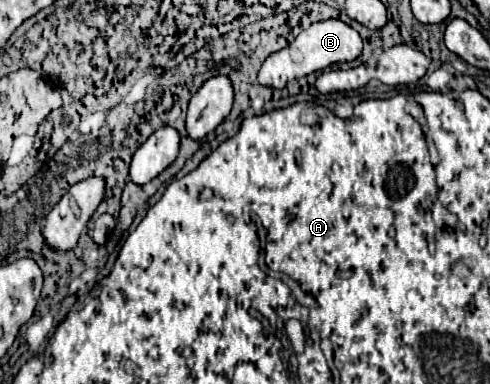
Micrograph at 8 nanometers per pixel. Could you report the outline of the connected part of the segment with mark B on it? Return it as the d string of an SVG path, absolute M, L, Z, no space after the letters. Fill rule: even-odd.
M337 19L319 21L319 23L313 23L309 29L305 29L289 47L285 47L265 59L265 63L259 71L259 83L263 87L283 89L287 85L287 81L293 77L305 77L313 71L323 71L335 63L355 61L361 55L361 49L363 49L363 43L355 29L351 29L349 25L345 25L343 21L337 21Z

